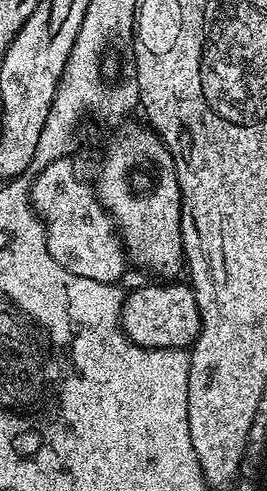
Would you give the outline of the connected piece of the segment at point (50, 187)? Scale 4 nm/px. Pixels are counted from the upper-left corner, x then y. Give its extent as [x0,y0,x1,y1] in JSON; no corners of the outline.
[30,156,126,284]

